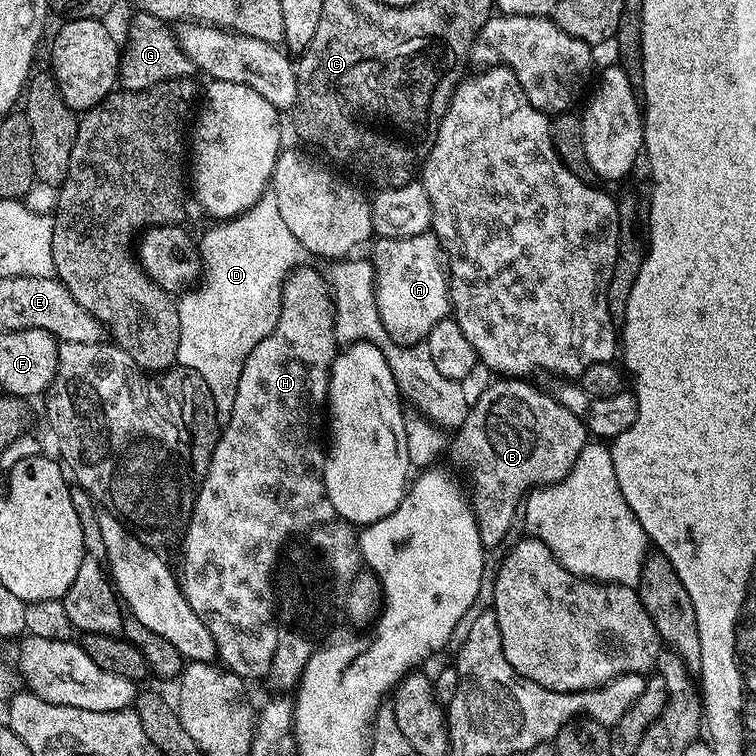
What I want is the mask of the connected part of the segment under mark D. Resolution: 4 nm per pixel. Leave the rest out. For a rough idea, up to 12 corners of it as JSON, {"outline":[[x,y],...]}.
{"outline":[[275,191],[198,247],[176,364],[216,412],[274,330],[301,244]]}

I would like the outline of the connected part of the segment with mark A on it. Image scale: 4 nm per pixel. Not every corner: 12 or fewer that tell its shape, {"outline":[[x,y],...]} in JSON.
{"outline":[[431,231],[380,238],[370,263],[382,326],[427,341],[450,312]]}

